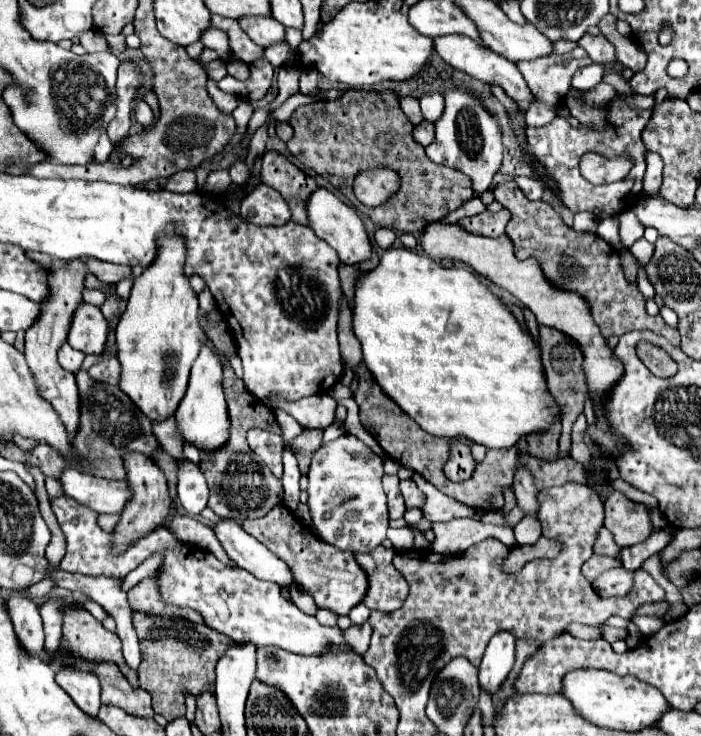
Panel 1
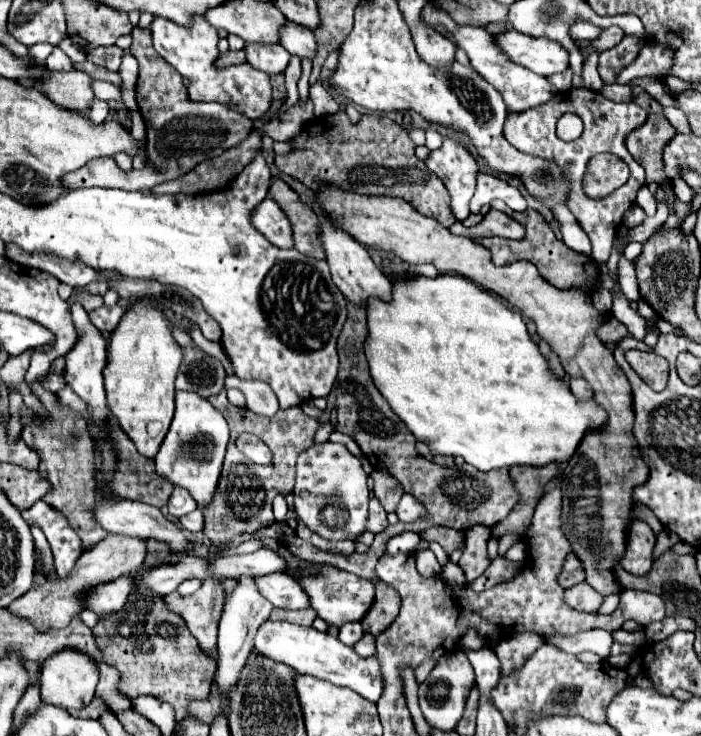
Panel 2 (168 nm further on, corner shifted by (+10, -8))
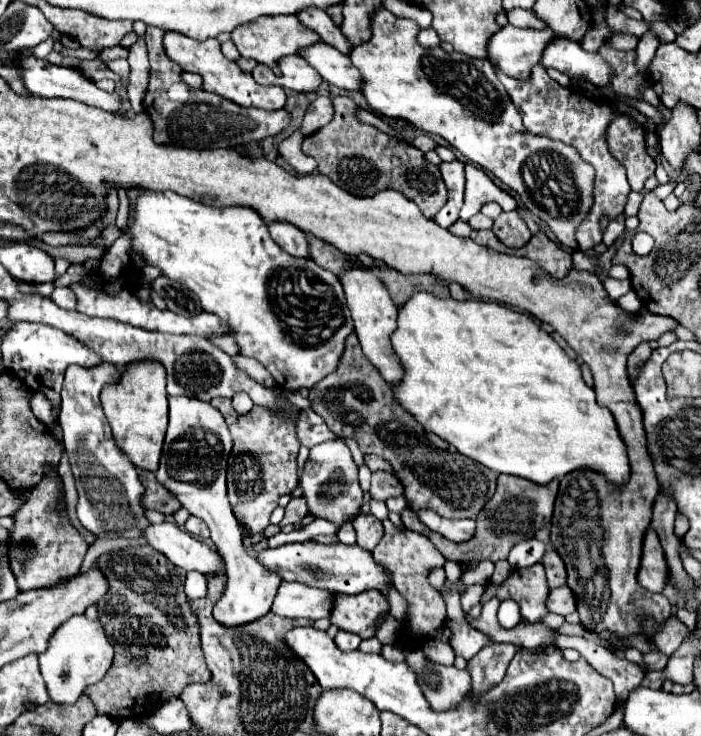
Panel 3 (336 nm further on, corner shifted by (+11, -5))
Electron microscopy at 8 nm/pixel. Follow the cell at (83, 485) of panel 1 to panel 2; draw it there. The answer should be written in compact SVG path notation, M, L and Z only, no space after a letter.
M100 500L98 506L94 508L94 518L100 522L102 528L106 528L110 534L124 534L124 536L134 536L134 538L142 538L142 540L158 540L168 544L168 548L174 554L190 554L194 550L194 542L190 542L184 532L172 524L168 518L162 516L162 512L150 504L144 502L130 502L130 500L120 500L120 502L108 502L108 500Z

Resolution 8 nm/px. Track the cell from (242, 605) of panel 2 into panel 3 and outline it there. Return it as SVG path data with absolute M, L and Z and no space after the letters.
M169 397L169 429L155 477L173 495L177 495L191 515L201 517L209 525L211 539L223 557L227 571L227 587L213 609L213 617L223 627L239 627L269 613L281 577L269 573L259 561L255 561L255 557L247 555L241 543L241 527L233 517L225 489L229 453L231 435L227 423L213 405L191 397Z

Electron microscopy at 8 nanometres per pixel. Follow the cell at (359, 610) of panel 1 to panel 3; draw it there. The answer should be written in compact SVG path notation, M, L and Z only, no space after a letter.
M339 631L337 637L335 637L335 643L341 651L353 651L359 647L361 643L361 637L359 635L353 635L353 633L345 633L345 631Z

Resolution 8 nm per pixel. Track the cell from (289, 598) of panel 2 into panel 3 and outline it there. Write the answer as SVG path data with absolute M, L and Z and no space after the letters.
M281 581L271 611L281 617L305 617L317 621L329 617L331 593L301 583Z

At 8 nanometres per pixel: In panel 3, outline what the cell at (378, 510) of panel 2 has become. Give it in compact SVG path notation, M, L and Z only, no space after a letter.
M361 513L359 517L355 517L353 527L357 533L357 545L367 551L373 551L384 535L383 523L377 521L371 513Z

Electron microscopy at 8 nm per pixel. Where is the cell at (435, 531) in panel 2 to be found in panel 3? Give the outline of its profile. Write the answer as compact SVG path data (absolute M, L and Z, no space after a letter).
M499 475L497 493L491 497L487 509L481 511L479 517L477 517L475 535L469 541L463 541L463 543L453 543L447 537L437 535L435 531L427 529L427 525L423 525L417 515L409 513L409 509L405 509L401 519L403 519L403 525L407 529L417 531L417 533L425 533L435 543L435 547L441 551L441 555L445 559L451 559L451 561L457 561L457 563L491 559L495 563L499 559L507 559L507 555L509 555L509 551L515 543L533 537L533 533L551 519L553 503L555 503L555 497L557 497L557 487L559 487L559 479L553 479L547 485L539 485L539 483L533 483L533 481L523 479L523 477Z

